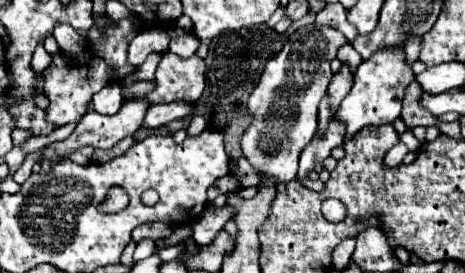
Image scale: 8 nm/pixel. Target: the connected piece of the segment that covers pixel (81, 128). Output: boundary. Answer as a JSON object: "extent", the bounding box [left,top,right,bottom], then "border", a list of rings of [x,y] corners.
{"extent":[42,100,150,160],"border":[[[126,100],[124,106],[120,108],[118,114],[114,116],[102,116],[98,112],[88,112],[76,126],[76,130],[72,132],[70,138],[66,138],[64,142],[54,142],[46,148],[42,160],[46,158],[52,158],[52,160],[58,160],[62,156],[66,156],[70,150],[76,150],[80,146],[86,146],[86,144],[92,144],[94,148],[112,148],[114,144],[118,144],[122,138],[126,136],[132,136],[136,130],[142,128],[142,122],[144,122],[144,116],[146,116],[146,110],[150,108],[150,102],[142,102],[142,100]]]}

